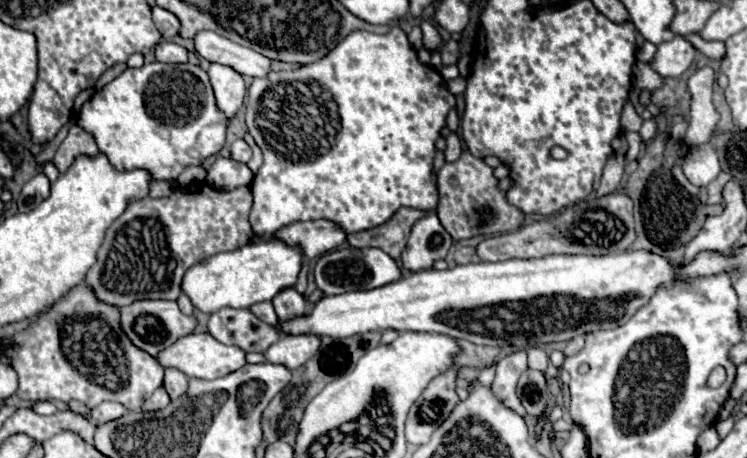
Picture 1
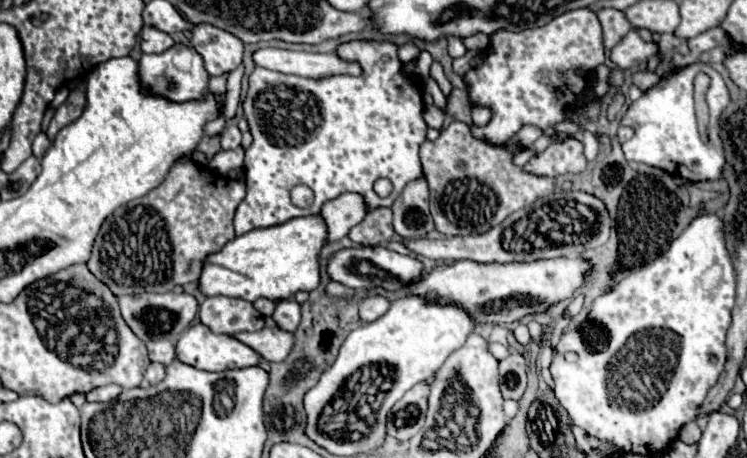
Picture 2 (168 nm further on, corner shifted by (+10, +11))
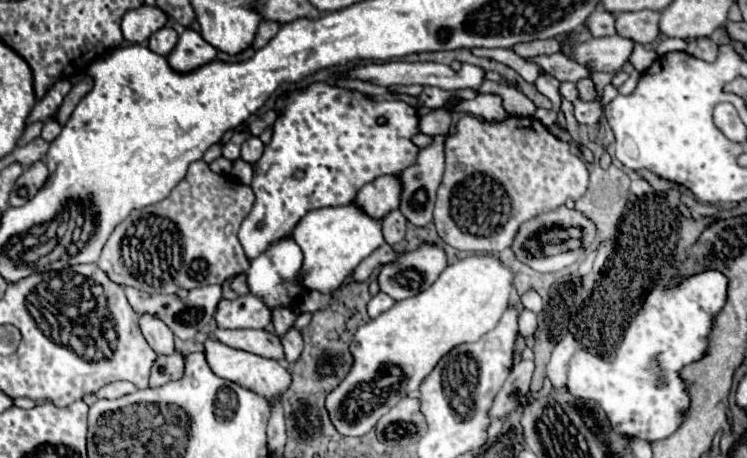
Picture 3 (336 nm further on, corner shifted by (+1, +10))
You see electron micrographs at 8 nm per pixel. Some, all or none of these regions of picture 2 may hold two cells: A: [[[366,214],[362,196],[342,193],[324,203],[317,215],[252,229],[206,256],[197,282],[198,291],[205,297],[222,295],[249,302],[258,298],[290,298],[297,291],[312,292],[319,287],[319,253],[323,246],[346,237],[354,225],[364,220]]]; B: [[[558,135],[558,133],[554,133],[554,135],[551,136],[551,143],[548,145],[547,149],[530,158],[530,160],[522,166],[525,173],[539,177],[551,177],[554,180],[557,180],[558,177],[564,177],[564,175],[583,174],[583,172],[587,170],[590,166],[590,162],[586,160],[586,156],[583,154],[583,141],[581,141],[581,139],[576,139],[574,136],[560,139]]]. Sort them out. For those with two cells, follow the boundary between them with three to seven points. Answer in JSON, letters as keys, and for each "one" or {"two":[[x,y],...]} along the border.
{"A":{"two":[[317,215],[324,224],[327,241]]},"B":"one"}

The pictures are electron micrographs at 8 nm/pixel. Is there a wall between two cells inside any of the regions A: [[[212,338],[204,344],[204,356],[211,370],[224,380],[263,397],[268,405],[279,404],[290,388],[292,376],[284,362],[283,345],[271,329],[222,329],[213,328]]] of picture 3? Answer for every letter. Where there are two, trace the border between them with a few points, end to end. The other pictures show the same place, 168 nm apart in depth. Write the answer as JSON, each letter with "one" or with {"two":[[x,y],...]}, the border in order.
{"A":{"two":[[212,337],[230,347],[250,351],[257,355],[282,362]]}}

